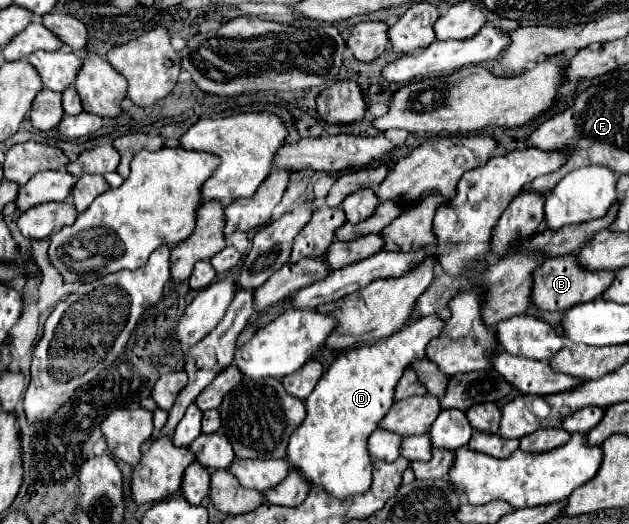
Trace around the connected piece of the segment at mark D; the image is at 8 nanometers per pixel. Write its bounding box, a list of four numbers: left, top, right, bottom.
[288,315,444,499]

